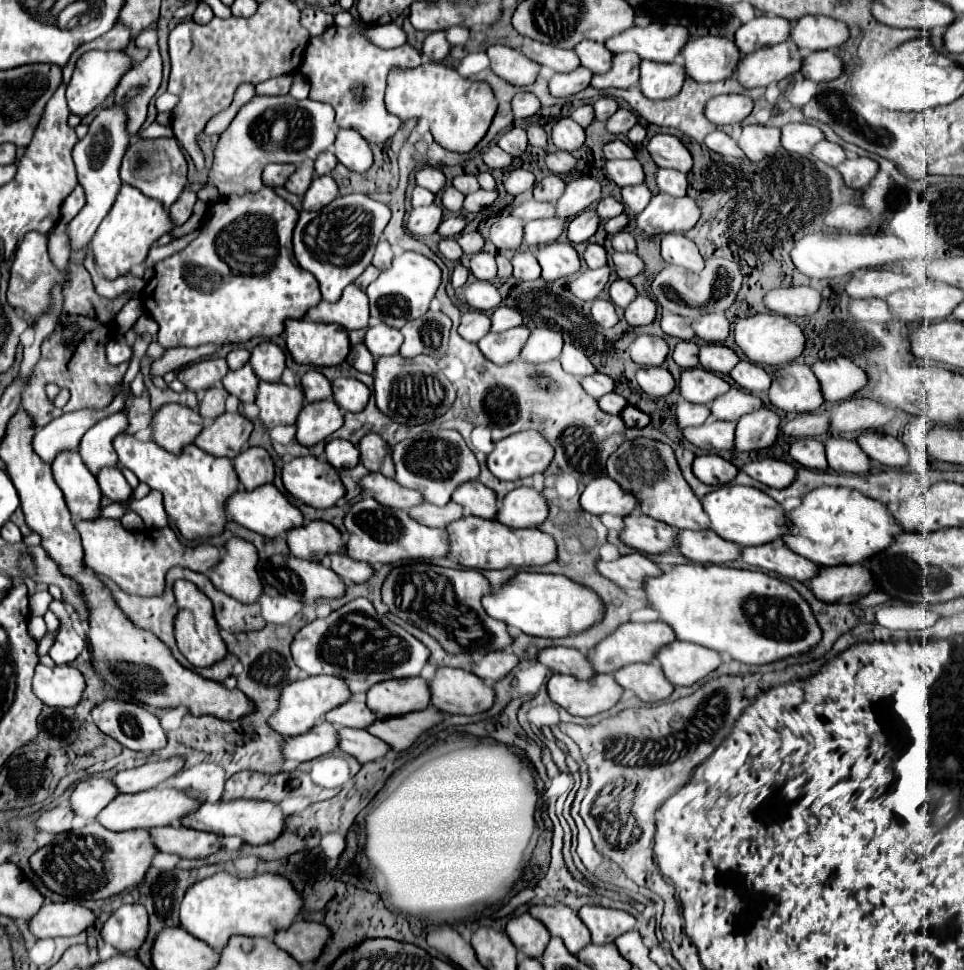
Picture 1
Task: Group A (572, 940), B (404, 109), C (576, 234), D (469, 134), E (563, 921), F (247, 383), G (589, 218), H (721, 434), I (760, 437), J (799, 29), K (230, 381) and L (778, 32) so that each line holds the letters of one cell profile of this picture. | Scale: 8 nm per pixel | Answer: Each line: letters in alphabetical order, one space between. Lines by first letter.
A E
B D
C G
F K
H
I
J
L

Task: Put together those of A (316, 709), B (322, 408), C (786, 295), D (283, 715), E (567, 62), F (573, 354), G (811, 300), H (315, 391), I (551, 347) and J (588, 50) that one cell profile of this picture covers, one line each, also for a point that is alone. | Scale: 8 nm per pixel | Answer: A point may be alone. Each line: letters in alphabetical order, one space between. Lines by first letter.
A D
B
C G
E
F
H
I
J

